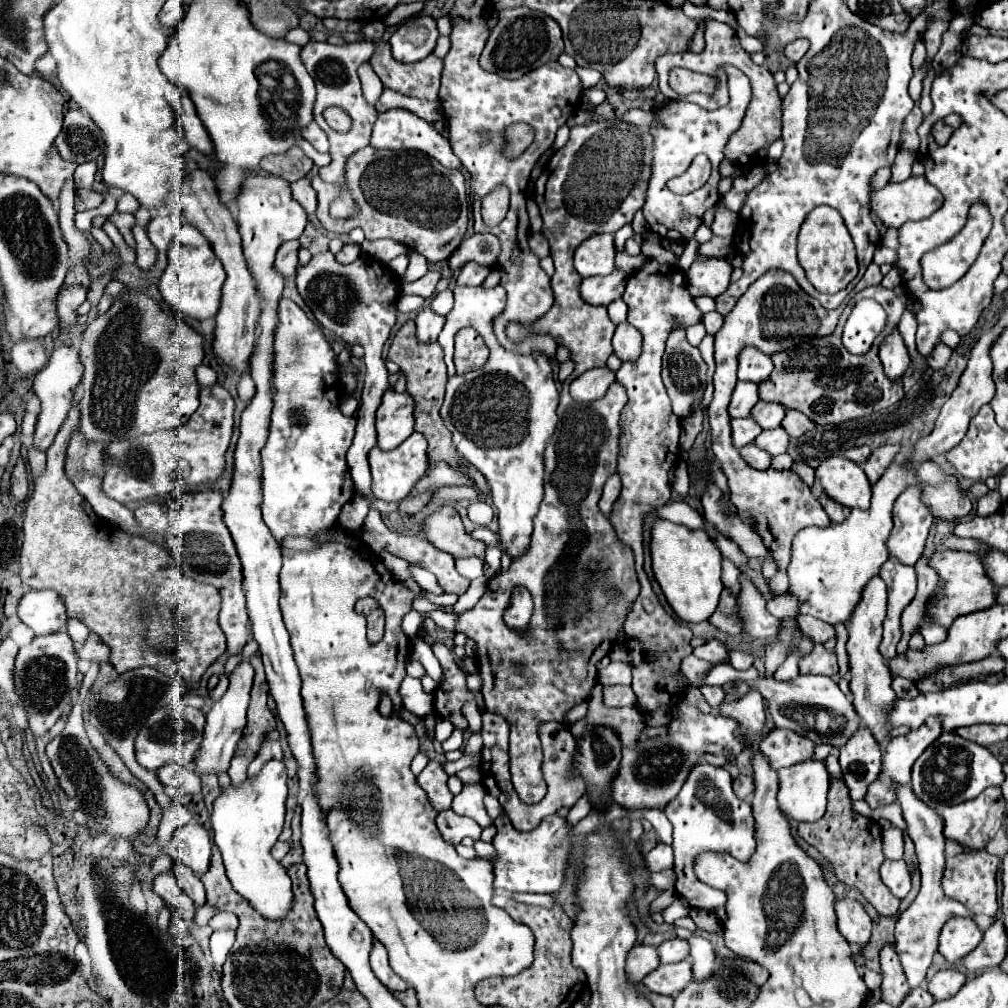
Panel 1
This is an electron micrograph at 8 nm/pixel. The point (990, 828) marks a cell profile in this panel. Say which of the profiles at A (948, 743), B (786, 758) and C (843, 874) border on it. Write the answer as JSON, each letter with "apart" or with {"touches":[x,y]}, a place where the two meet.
{"A":{"touches":[969,798]},"B":"apart","C":"apart"}

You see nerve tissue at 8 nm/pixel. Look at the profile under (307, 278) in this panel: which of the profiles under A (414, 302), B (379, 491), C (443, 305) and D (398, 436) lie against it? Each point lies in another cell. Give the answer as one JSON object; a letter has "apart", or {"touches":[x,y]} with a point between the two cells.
{"A":{"touches":[396,303]},"B":{"touches":[370,471]},"C":"apart","D":{"touches":[375,416]}}

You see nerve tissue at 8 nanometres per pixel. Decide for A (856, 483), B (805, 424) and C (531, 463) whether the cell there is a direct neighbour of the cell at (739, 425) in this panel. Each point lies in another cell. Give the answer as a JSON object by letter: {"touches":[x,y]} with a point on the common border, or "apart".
{"A":"apart","B":"apart","C":"apart"}

